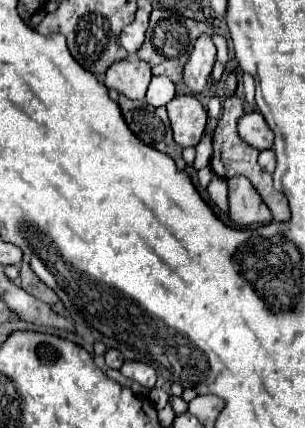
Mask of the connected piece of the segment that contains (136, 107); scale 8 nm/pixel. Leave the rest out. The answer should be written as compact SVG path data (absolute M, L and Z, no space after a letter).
M119 95L117 105L119 105L129 129L145 145L169 155L175 161L179 171L185 169L185 161L181 157L181 147L173 141L165 107L151 107L145 101L131 101L123 95Z

